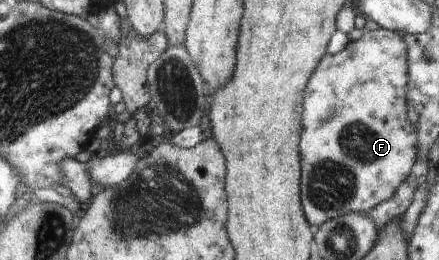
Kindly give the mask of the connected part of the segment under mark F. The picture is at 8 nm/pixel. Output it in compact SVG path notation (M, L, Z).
M386 28L374 29L374 31L367 31L358 40L350 40L342 51L336 54L326 54L322 61L318 63L316 71L310 75L310 81L304 89L304 111L302 111L302 133L300 133L300 155L302 155L302 181L300 181L300 193L302 193L302 209L304 215L308 219L310 225L320 227L324 221L338 217L339 215L346 215L347 213L363 213L367 215L373 207L378 203L382 203L390 199L395 193L404 179L408 179L414 163L416 163L416 140L418 133L416 133L417 125L411 123L408 119L407 113L407 97L406 86L408 85L408 55L406 43L402 39L400 32L387 30Z

